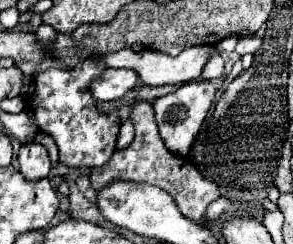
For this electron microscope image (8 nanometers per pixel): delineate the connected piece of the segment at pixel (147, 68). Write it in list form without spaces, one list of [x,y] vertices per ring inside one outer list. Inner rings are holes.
[[[191,46],[174,58],[168,54],[162,54],[162,52],[156,52],[156,50],[144,50],[142,54],[136,56],[130,48],[126,48],[126,50],[106,54],[104,58],[106,58],[106,66],[110,66],[110,68],[132,68],[132,70],[136,70],[138,76],[142,78],[142,82],[148,86],[184,84],[184,82],[200,78],[204,66],[212,54],[212,48],[213,46]]]

